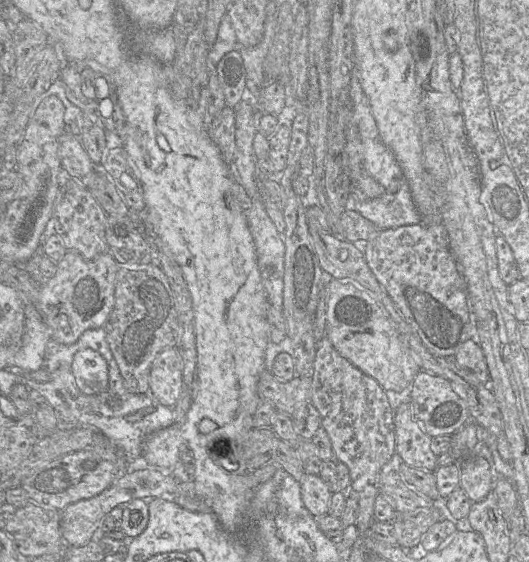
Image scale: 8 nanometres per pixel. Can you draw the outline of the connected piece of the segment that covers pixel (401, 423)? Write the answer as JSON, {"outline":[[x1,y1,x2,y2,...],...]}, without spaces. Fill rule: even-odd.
{"outline":[[401,403,394,410,395,452,403,463,416,469,435,472,437,456,430,448,428,436,413,416,410,403]]}

